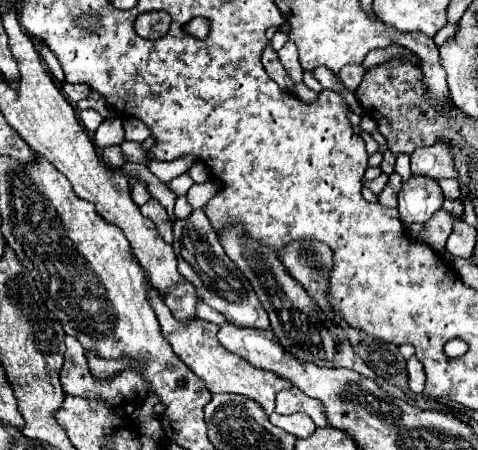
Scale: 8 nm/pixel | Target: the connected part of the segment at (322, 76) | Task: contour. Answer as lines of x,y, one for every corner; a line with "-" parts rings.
325,66
315,68
313,73
324,89
340,92
340,90
345,88
344,85
339,82
338,78

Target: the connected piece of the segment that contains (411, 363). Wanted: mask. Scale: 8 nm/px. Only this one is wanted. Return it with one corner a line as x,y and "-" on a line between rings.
412,356
406,364
406,370
408,370
408,386
410,386
410,392
414,394
420,394
424,390
424,370
420,366
420,360
416,356

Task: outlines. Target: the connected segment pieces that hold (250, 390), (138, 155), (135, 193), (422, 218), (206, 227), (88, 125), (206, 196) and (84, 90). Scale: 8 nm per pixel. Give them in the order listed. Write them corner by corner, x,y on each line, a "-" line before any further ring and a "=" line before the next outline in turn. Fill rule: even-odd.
148,284
148,298
156,310
156,316
158,316
158,322
160,322
160,328
162,328
162,336
170,342
172,350
176,352
176,356
200,378
204,380
204,384
208,386
208,392
216,394
216,392
232,392
232,394
242,394
242,396
248,396
252,400
256,400
266,414
272,414
274,412
274,402
276,402
276,394
280,390
290,390
292,384
272,372
264,372
264,370
258,370
254,366
248,366
248,362
244,362
242,358
238,358
236,354
224,350
224,346
220,346
218,338
216,338
216,330
220,330
216,324
210,324
210,322
204,322
204,320
190,320
188,324
182,324
178,320
174,320
172,312
168,310
168,306
162,302
160,294
=
124,140
124,142
120,144
120,150
122,150
122,154
124,154
128,160
132,160
132,162
140,162
140,164
148,162
148,152
144,152
144,150
140,148
140,144
136,144
136,142
=
140,182
134,184
134,188
132,188
132,200
134,200
134,204
138,204
138,206
142,206
144,202
150,200
150,194
146,192
144,184
140,184
=
412,176
410,182
404,182
400,194
398,194
398,210
400,220
404,224
414,222
428,222
434,212
438,212
444,204
444,194
432,178
424,176
=
192,212
186,220
174,222
174,244
172,246
178,258
178,272
188,282
192,282
192,286
196,288
198,300
208,302
208,306
222,312
226,320
236,326
262,328
262,330
270,326
268,314
258,302
258,296
254,294
250,282
244,278
244,274
236,266
228,266
230,258
224,254
224,248
220,246
216,232
212,230
204,212
=
92,108
80,110
80,122
82,122
82,126
84,126
88,132
94,132
94,130
100,126
102,120
104,120
104,118
100,116
100,112
96,112
96,110
92,110
=
214,180
212,182
204,182
204,184
194,184
186,194
190,208
192,210
201,209
214,196
216,188
218,188
218,184
=
64,84
64,92
66,92
66,96
72,100
72,102
80,102
80,100
84,100
84,98
88,98
88,94
90,94
90,86
86,86
86,84

